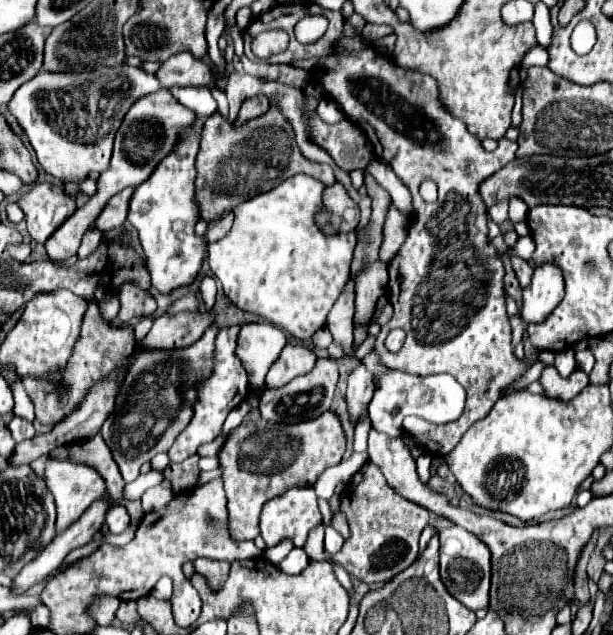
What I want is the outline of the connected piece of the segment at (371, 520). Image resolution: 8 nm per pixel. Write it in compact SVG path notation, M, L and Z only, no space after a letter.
M365 463L347 483L347 487L341 493L341 511L347 517L351 537L345 541L343 549L333 555L335 561L339 561L351 575L361 579L363 583L385 583L403 569L407 569L415 559L419 551L419 535L423 527L429 523L429 511L421 505L415 505L413 501L407 501L405 497L399 497L385 481L379 467L373 463Z

